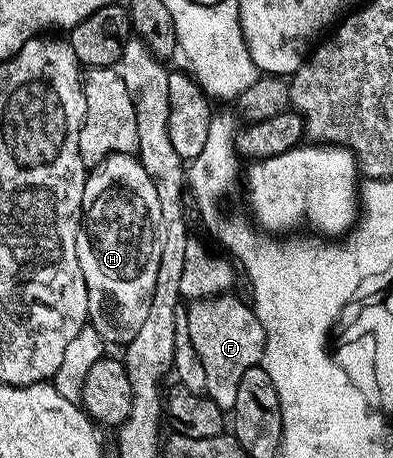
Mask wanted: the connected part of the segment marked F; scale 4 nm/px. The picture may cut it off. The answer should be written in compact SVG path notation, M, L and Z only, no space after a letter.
M207 296L195 300L185 315L189 328L189 336L193 340L193 348L203 365L207 388L206 397L213 399L225 412L230 411L237 400L237 384L241 384L241 376L251 366L260 365L265 354L267 333L254 309L243 302L234 302L227 296Z

